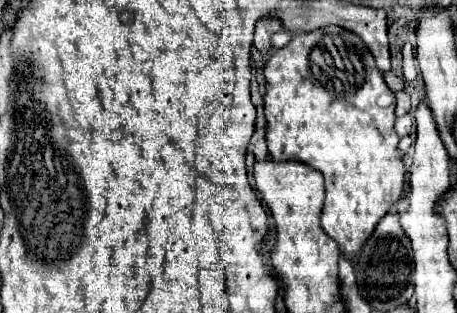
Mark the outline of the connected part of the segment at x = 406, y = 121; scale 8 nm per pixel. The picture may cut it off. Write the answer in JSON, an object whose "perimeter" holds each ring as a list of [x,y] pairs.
{"perimeter":[[[410,115],[398,117],[398,119],[396,119],[396,133],[398,133],[400,137],[404,137],[404,135],[410,135],[410,131],[412,131],[412,125],[414,125],[414,117],[410,117]]]}

